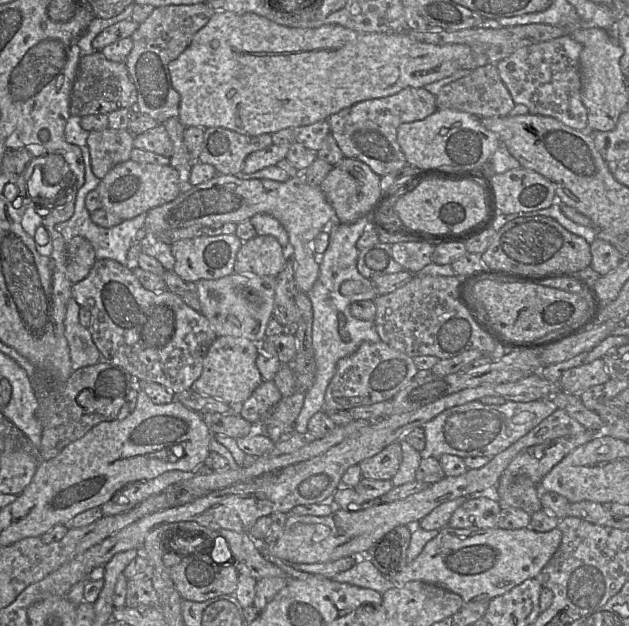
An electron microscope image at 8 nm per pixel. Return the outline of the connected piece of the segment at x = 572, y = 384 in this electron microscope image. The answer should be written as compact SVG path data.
M596 359L564 371L561 377L561 389L581 397L588 388L604 384L609 380L610 375L603 359Z

